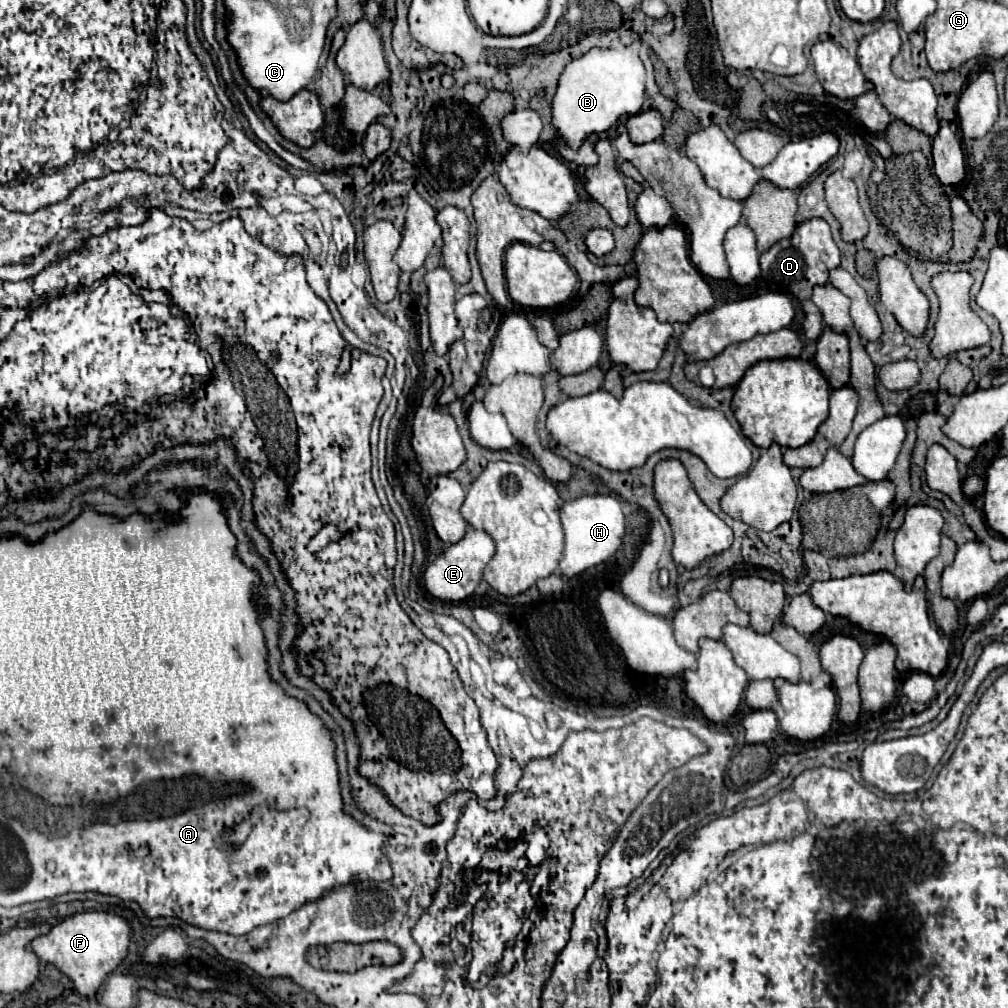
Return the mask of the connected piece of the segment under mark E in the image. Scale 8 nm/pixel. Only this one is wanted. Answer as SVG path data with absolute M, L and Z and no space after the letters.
M468 527L466 535L450 545L442 555L436 557L434 563L426 565L424 569L424 587L430 595L434 595L436 599L442 601L462 601L468 595L474 593L476 585L482 581L482 569L486 567L486 563L494 557L494 541L492 537L488 537L488 533L478 531Z

